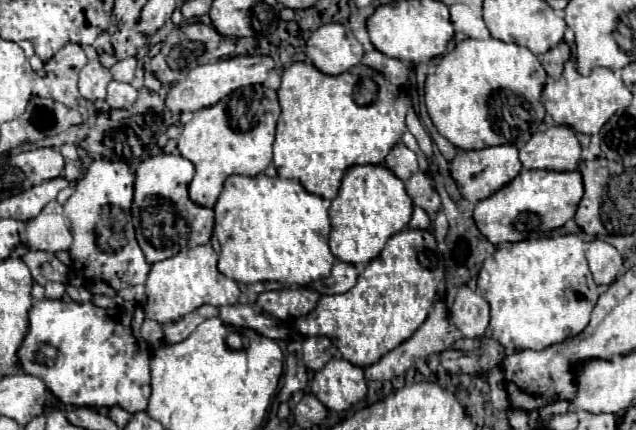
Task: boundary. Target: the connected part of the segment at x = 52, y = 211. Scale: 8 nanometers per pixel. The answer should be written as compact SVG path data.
M48 202L48 206L44 206L36 218L28 220L26 244L32 250L52 254L60 250L70 250L72 236L68 232L66 220L62 216L62 206L58 202Z

